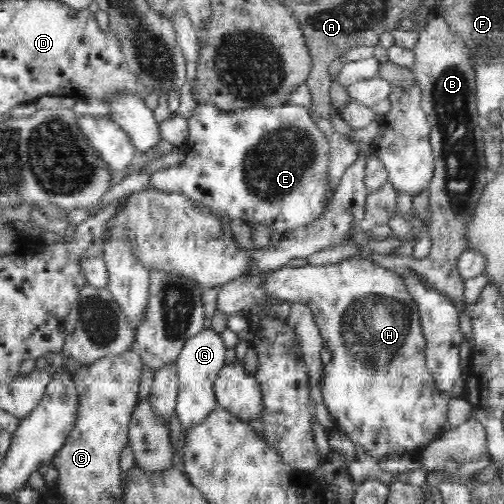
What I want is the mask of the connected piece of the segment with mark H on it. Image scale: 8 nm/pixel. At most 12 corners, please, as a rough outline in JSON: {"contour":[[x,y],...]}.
{"contour":[[399,270],[268,272],[310,307],[324,406],[378,462],[448,427]]}

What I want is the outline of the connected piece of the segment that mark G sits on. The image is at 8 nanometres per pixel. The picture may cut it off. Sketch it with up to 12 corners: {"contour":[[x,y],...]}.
{"contour":[[202,329],[176,362],[175,414],[186,431],[216,408],[226,365],[220,333]]}

